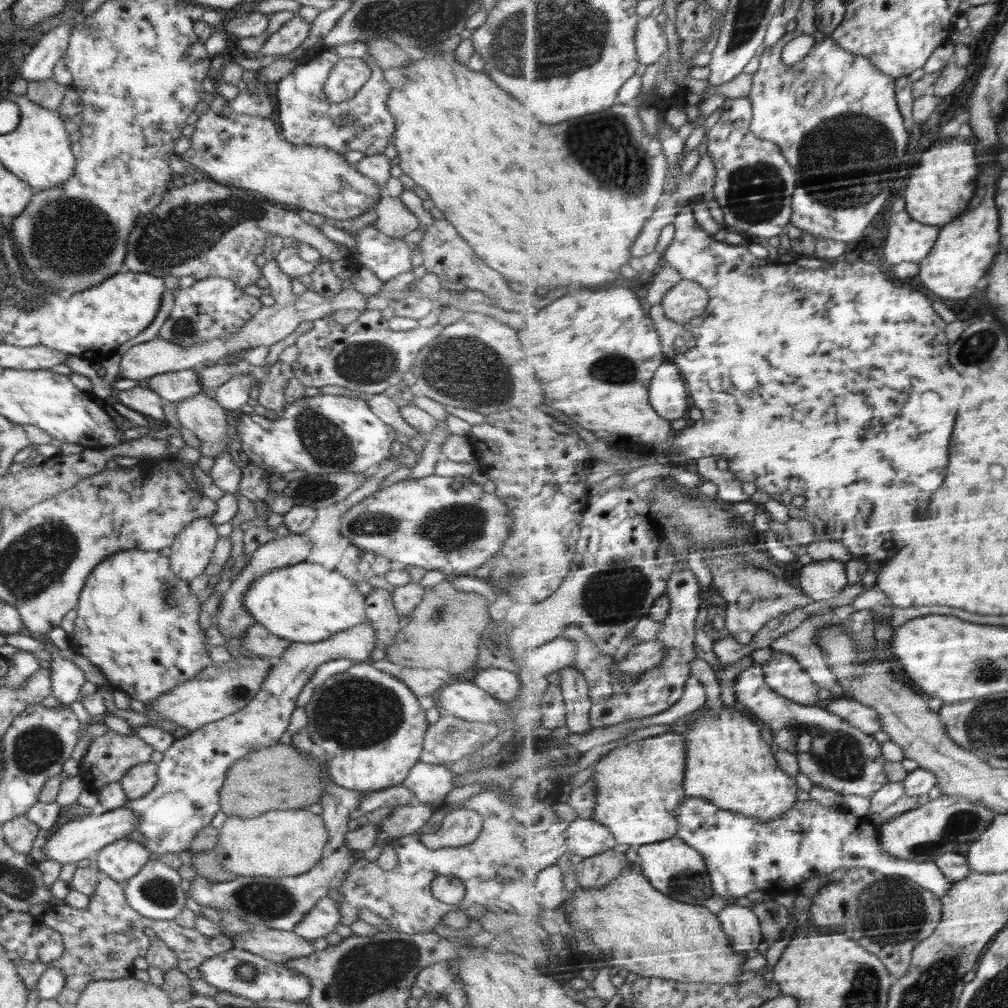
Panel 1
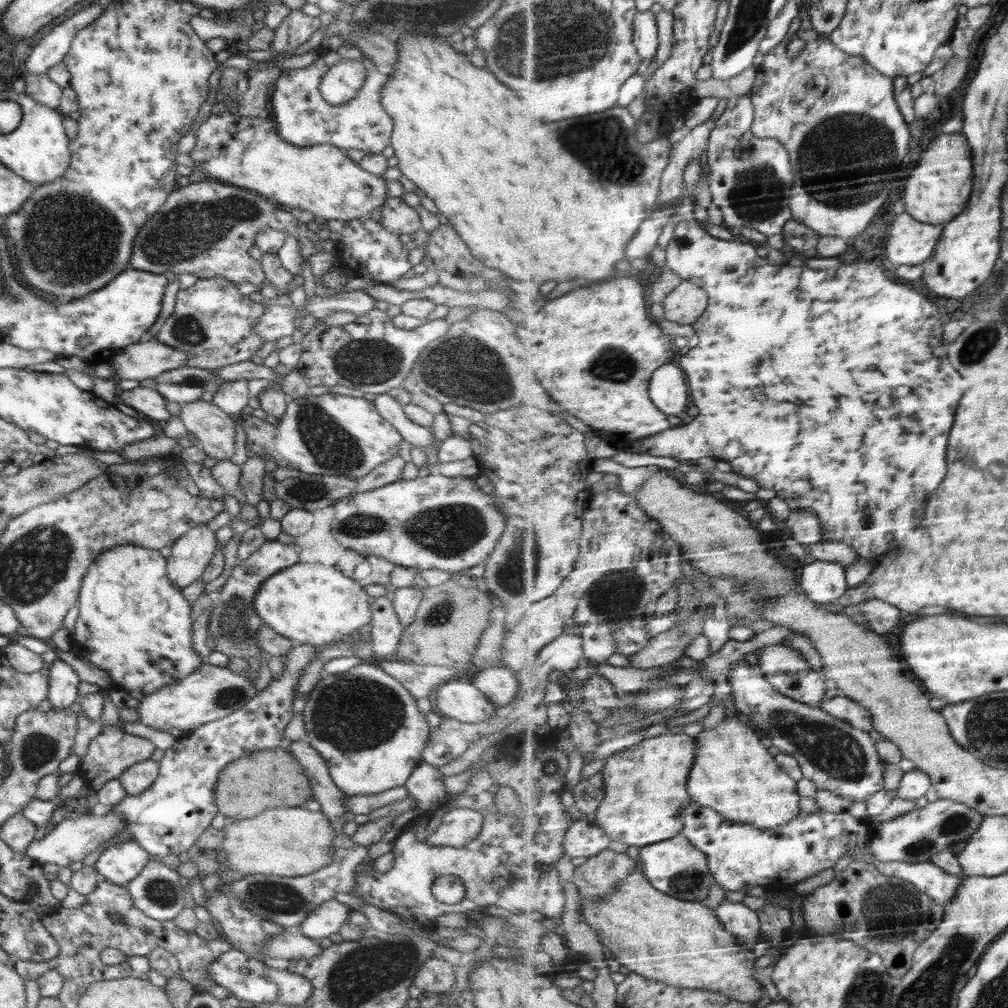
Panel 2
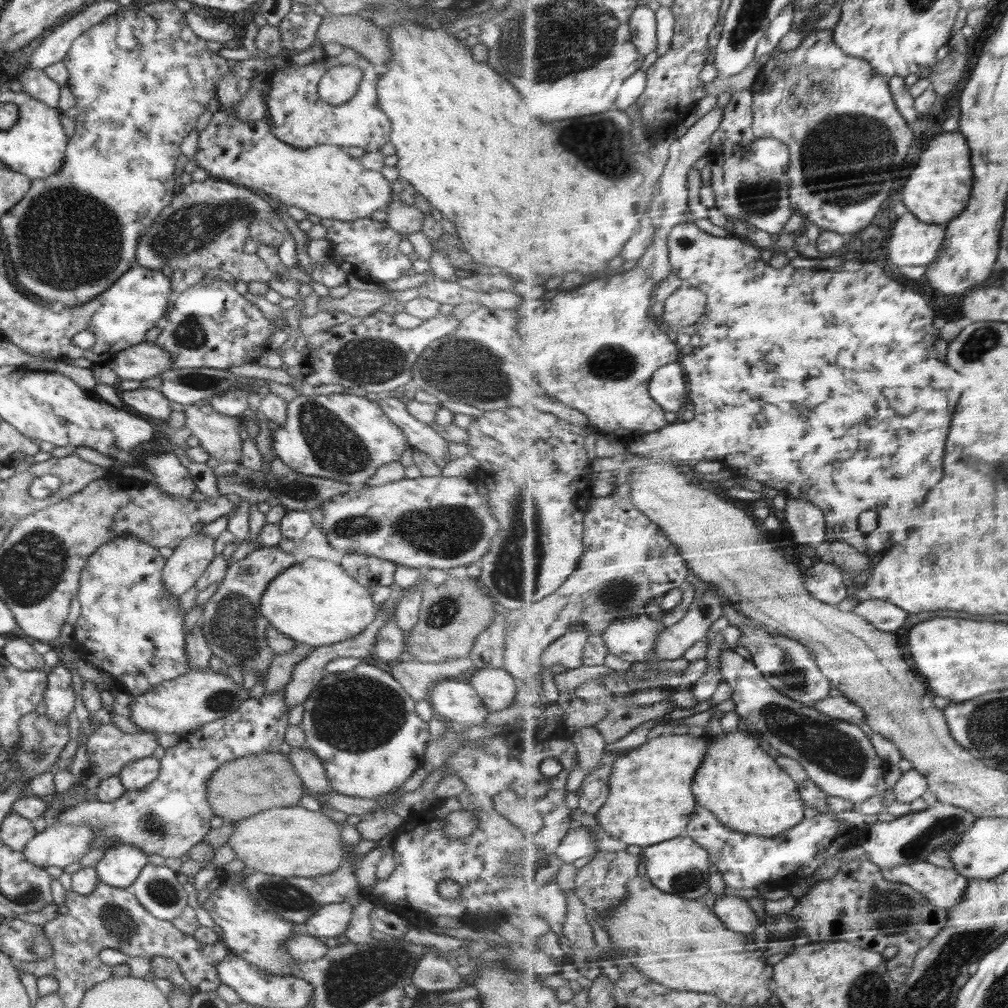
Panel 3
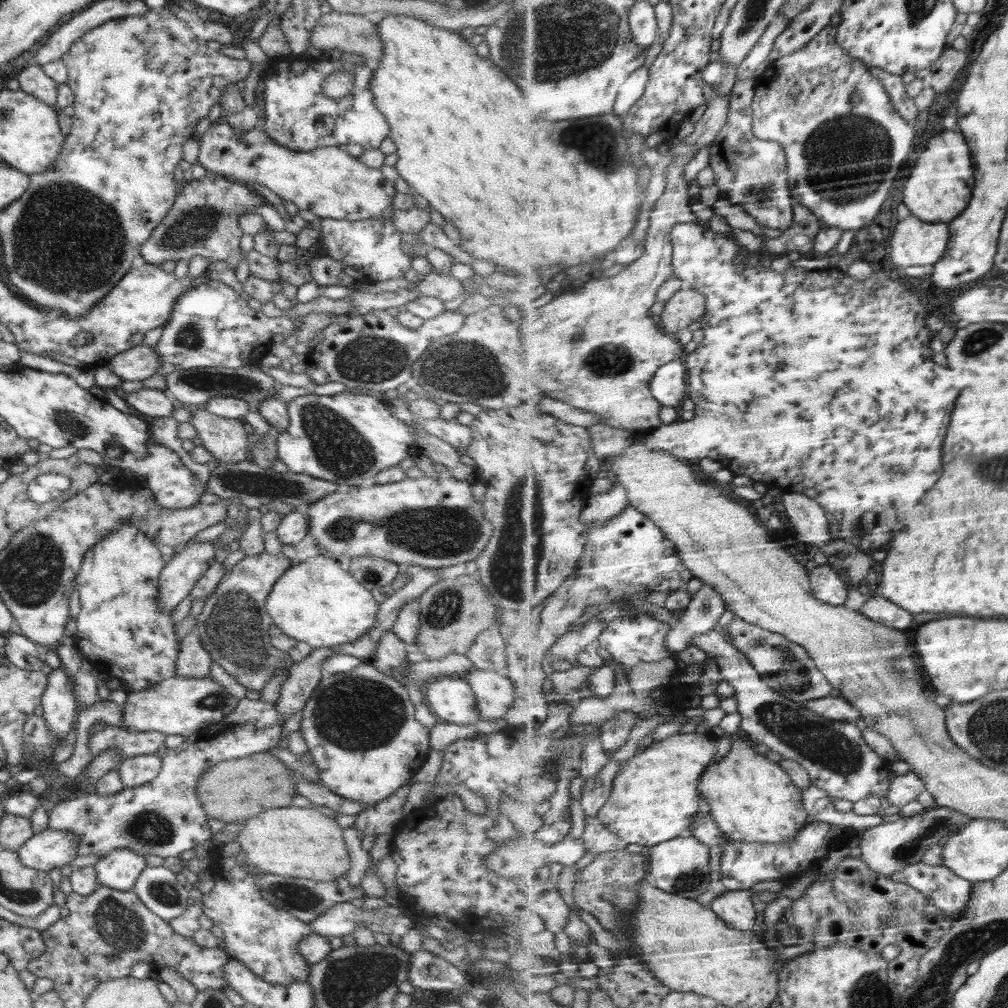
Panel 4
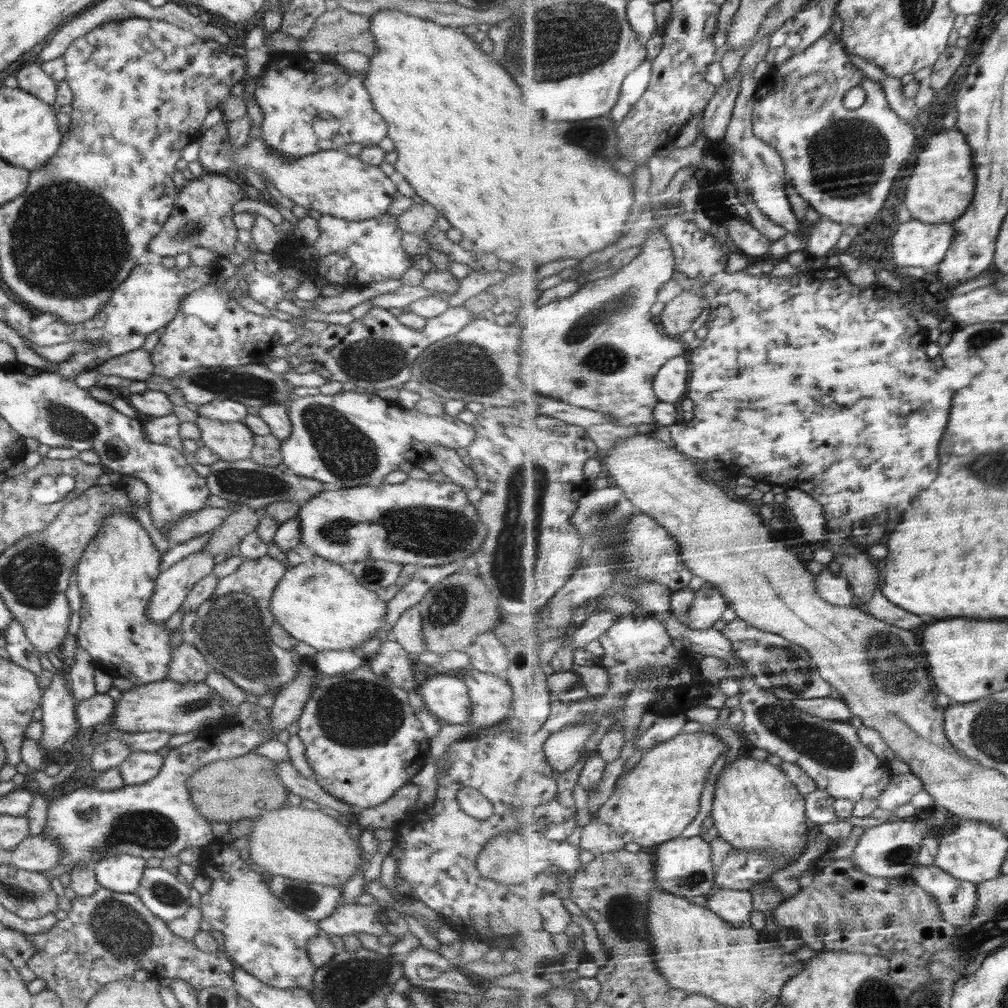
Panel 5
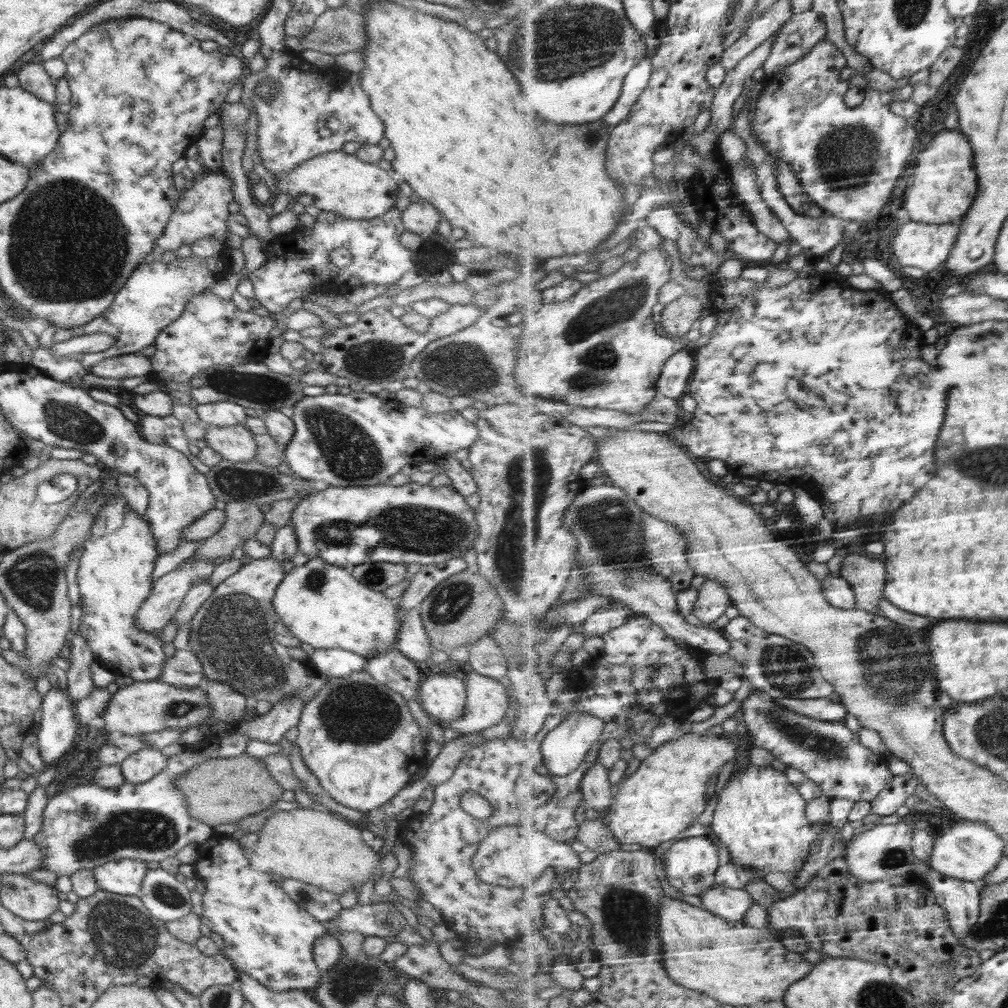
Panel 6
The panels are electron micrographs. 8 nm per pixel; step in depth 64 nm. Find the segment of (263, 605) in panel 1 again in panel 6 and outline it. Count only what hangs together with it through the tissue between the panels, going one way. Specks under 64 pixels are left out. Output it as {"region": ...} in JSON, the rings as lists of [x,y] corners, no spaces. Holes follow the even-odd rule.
{"region":[[[311,557],[304,565],[295,566],[284,575],[280,585],[276,587],[274,610],[279,621],[292,632],[300,642],[306,642],[316,648],[342,648],[360,656],[371,658],[382,654],[396,645],[394,639],[400,627],[400,614],[396,612],[395,600],[386,598],[383,592],[366,588],[351,573],[350,568],[331,565],[320,558]]]}

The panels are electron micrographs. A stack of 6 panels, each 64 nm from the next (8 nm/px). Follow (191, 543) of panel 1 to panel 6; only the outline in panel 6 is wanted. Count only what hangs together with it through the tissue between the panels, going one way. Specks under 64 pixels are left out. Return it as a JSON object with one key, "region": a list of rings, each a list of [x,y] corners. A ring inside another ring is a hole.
{"region":[[[192,559],[179,564],[173,571],[170,571],[153,582],[153,588],[148,594],[148,598],[142,602],[138,612],[136,612],[136,625],[142,627],[144,631],[161,631],[170,620],[173,619],[184,596],[192,586],[194,580],[211,576],[216,568],[216,563],[206,559]]]}

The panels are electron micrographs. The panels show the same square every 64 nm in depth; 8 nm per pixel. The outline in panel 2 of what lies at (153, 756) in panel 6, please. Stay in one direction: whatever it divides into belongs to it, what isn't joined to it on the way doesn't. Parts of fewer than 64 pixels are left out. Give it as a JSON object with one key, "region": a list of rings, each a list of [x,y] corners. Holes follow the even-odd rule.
{"region":[[[148,759],[125,768],[118,779],[127,795],[138,796],[152,786],[154,780],[158,778],[158,771],[159,762]]]}

